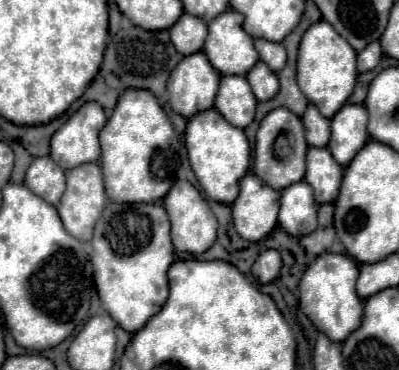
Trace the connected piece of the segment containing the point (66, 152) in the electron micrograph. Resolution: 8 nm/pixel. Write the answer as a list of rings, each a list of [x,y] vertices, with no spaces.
[[[85,102],[53,136],[51,158],[63,168],[99,160],[99,130],[107,122],[97,102]]]

